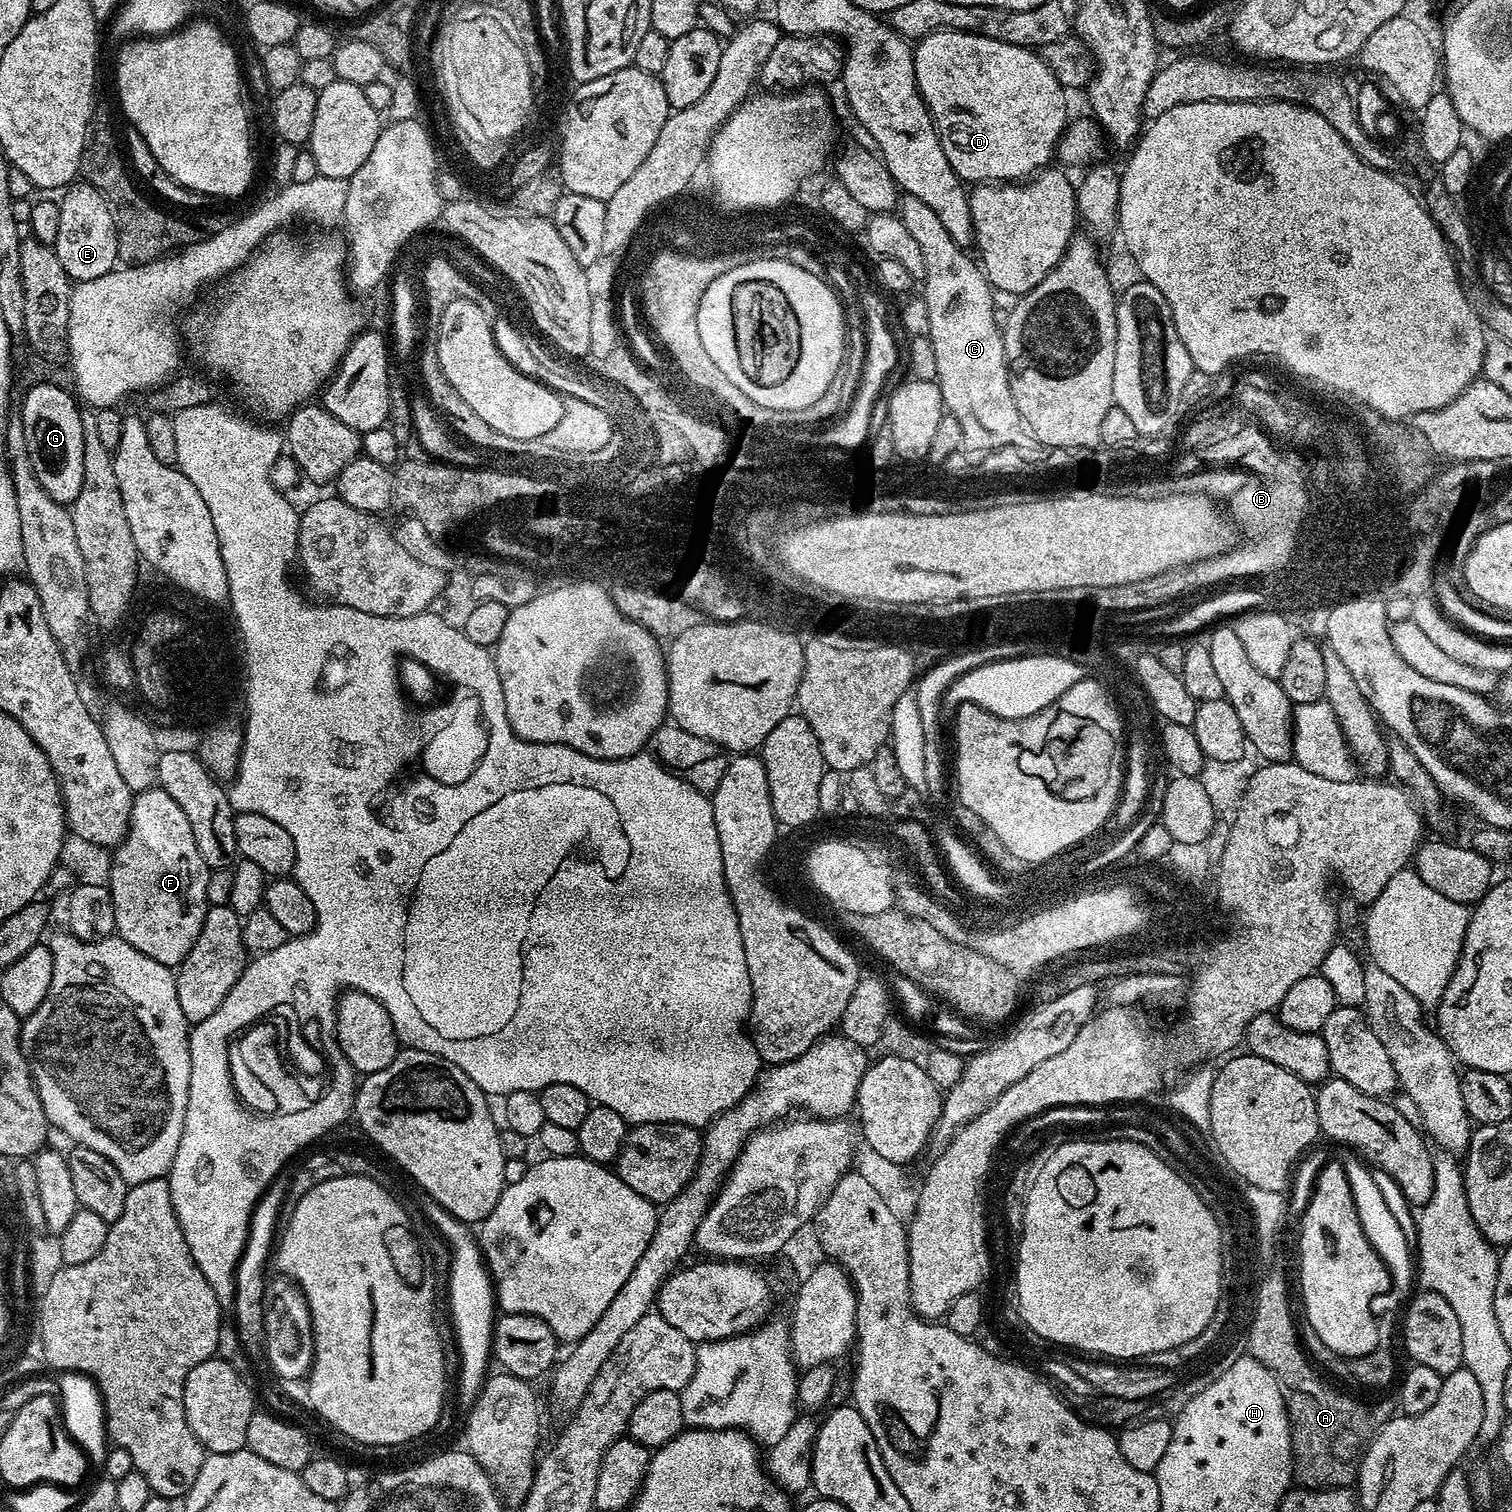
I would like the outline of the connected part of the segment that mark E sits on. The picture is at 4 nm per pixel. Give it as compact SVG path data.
M73 182L63 189L59 197L60 220L55 250L62 270L66 270L69 280L79 282L90 278L102 278L102 274L112 271L118 264L118 234L110 206L98 194L94 186L86 182Z

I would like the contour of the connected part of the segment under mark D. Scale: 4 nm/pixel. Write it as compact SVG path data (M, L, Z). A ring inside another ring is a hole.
M935 32L922 38L915 45L912 57L914 58L917 88L936 124L936 133L940 139L942 150L950 162L950 166L961 180L971 182L973 185L985 182L1024 182L1035 177L1037 172L1053 163L1054 157L1057 155L1060 136L1063 135L1065 128L1070 123L1070 115L1068 116L1068 100L1064 97L1066 89L1058 82L1058 78L1054 78L1054 70L1050 70L1050 66L1046 66L1039 51L1022 46L1006 46L1006 42L994 42L994 38L982 38L978 34L969 32Z

